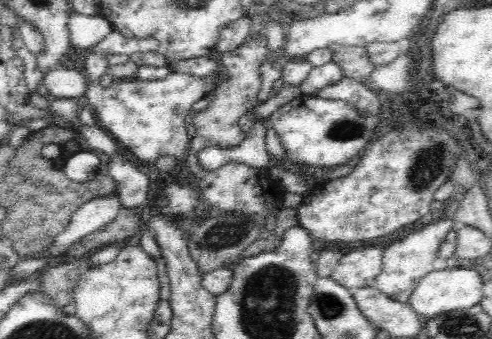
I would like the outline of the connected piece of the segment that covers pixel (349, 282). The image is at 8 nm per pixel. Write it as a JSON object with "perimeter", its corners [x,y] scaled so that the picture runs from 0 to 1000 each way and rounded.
{"perimeter":[[[748,729],[715,740],[675,794],[671,823],[701,847],[711,864],[740,847],[760,847],[764,817],[772,808],[780,737]]]}

